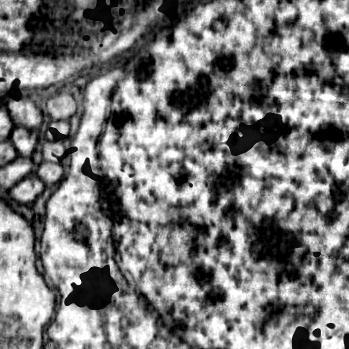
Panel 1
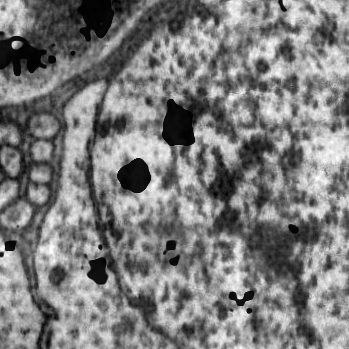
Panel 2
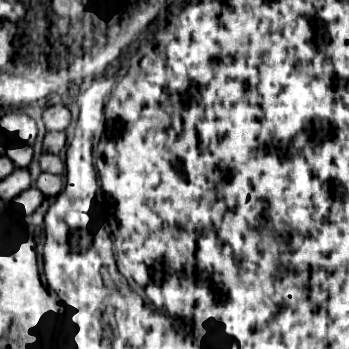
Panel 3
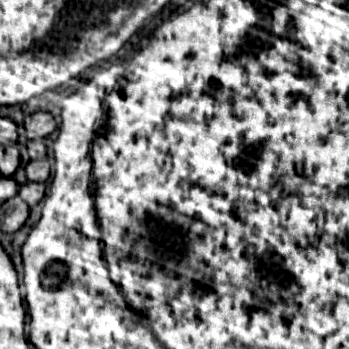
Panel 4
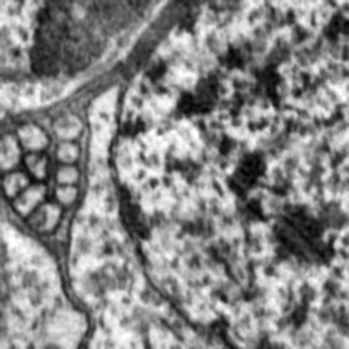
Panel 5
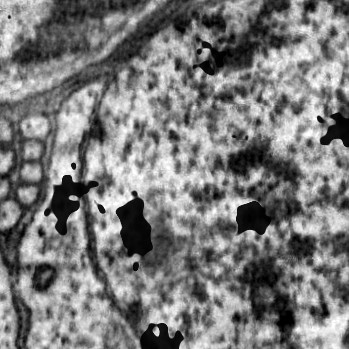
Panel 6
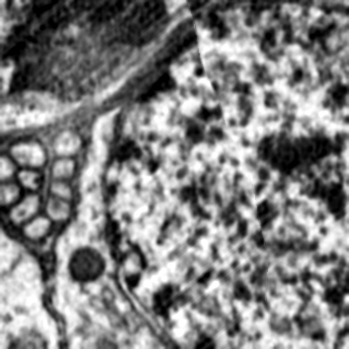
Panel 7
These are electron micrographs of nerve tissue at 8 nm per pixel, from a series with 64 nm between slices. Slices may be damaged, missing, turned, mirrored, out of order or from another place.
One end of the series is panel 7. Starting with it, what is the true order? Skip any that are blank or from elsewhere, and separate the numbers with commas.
7, 3, 1, 5, 2, 6, 4

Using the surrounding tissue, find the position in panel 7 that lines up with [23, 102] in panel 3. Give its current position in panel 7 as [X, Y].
[30, 131]

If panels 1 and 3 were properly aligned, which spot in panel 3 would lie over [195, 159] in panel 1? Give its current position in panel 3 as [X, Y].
[189, 163]

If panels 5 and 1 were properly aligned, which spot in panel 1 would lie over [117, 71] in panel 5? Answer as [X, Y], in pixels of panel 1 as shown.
[113, 60]

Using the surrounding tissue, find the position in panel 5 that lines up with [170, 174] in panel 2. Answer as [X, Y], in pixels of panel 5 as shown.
[193, 170]

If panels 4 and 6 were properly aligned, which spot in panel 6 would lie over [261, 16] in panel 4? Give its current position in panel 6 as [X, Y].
[253, 23]

